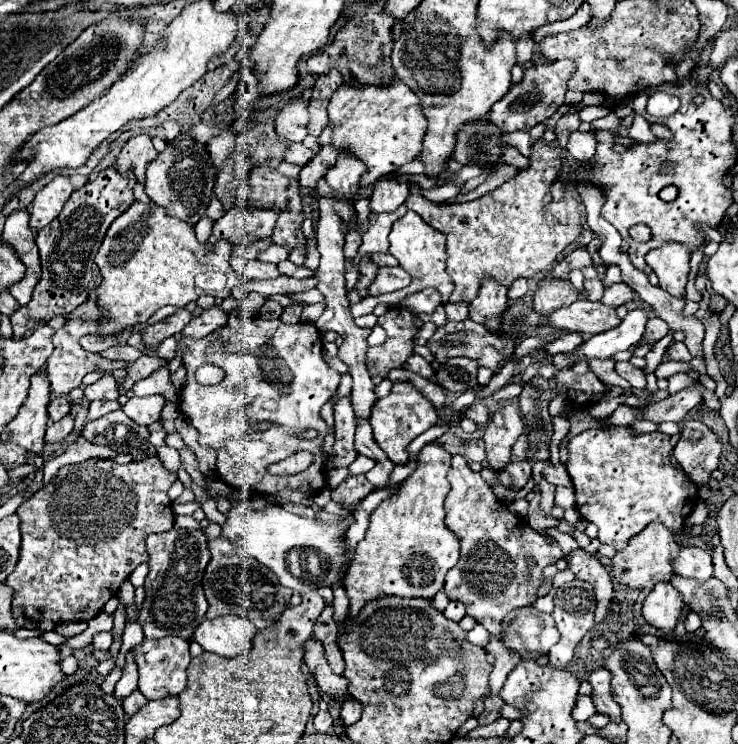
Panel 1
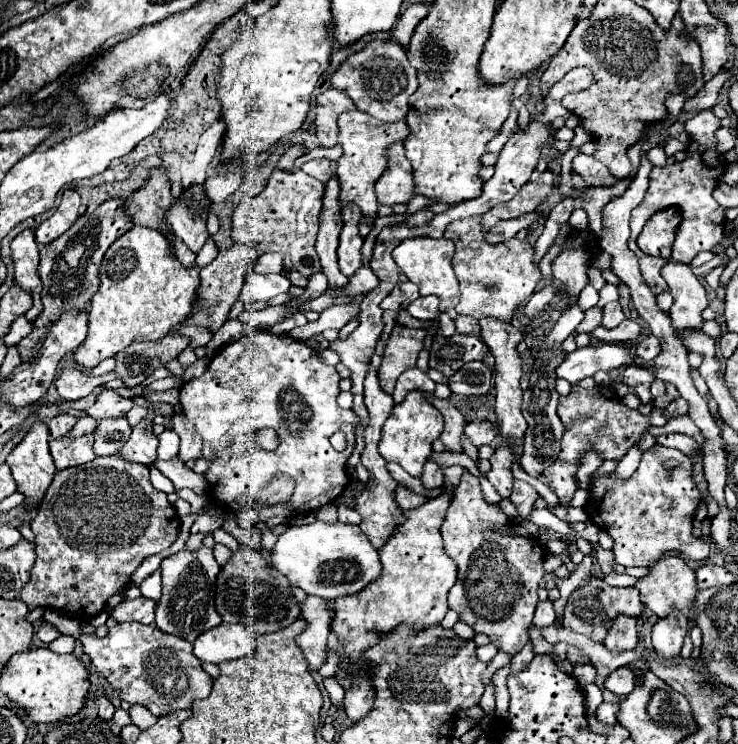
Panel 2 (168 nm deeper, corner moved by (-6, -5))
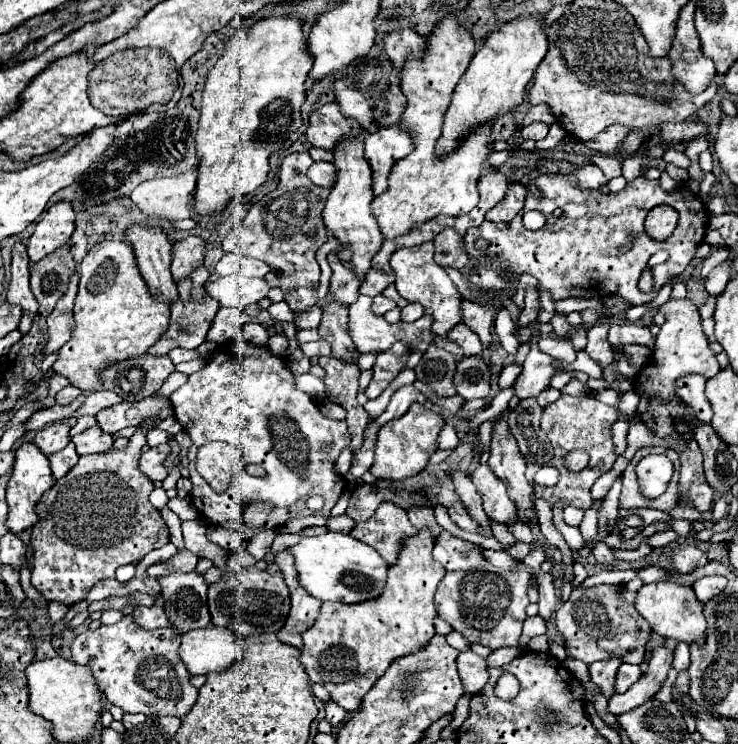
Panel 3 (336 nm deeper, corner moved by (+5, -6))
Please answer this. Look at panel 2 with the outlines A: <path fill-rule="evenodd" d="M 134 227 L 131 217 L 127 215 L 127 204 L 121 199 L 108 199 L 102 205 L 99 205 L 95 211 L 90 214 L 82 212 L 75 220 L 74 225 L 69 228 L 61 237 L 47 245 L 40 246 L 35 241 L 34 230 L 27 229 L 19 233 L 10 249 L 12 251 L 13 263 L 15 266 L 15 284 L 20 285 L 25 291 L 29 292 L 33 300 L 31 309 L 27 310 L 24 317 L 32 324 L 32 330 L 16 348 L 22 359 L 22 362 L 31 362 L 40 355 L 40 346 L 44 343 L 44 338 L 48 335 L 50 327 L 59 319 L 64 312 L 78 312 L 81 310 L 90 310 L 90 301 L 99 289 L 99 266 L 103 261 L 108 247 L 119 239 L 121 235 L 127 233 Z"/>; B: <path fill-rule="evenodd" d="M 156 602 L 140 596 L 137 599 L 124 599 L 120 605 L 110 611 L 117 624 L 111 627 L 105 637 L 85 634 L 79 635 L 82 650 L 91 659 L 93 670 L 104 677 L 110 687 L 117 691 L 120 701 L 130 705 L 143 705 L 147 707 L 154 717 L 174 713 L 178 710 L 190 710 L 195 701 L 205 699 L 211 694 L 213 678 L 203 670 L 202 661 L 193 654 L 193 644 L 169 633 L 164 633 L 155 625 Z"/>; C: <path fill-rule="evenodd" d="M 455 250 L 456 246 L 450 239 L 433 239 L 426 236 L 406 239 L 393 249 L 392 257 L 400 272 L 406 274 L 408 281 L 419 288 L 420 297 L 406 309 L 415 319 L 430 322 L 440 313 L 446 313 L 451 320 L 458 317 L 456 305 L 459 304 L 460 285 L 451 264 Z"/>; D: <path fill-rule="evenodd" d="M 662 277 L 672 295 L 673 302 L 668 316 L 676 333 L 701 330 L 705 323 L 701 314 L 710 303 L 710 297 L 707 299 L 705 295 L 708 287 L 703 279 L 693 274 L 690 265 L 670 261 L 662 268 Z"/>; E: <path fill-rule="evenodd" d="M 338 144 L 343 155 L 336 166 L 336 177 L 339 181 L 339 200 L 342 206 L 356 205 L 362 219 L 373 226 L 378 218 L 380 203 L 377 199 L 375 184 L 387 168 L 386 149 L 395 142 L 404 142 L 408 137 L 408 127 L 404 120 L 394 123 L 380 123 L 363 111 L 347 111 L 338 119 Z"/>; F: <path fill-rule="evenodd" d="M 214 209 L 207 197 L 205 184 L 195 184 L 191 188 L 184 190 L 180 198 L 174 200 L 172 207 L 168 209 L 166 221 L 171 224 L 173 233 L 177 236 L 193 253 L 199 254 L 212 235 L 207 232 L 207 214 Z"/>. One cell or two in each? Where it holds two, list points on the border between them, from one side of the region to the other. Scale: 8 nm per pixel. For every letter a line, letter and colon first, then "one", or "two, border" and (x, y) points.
A: two, border (40, 246), (37, 272), (41, 282), (40, 301), (42, 303), (42, 310), (33, 324)
B: two, border (117, 622), (138, 621), (144, 624), (154, 624)
C: two, border (420, 296), (428, 294), (436, 296), (439, 301), (437, 308), (440, 312)
D: one
E: one
F: one

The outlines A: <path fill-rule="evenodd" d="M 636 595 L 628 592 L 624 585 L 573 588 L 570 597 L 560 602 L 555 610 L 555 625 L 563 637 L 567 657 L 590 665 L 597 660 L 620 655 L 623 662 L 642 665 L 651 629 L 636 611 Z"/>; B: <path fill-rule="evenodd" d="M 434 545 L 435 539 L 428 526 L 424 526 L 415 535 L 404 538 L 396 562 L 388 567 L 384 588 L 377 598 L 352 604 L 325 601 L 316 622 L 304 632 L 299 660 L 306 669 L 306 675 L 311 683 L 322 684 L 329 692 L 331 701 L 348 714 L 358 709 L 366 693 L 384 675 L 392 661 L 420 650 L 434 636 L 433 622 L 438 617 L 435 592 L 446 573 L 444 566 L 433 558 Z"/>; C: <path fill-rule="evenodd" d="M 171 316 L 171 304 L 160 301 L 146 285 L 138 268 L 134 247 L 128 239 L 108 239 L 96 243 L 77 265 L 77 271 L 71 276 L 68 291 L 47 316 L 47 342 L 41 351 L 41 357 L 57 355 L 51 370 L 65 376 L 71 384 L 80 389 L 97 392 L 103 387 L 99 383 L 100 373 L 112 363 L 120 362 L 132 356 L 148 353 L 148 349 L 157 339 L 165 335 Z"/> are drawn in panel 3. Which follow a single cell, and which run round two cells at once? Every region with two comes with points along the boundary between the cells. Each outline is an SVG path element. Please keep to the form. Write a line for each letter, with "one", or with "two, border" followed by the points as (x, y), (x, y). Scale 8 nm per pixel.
A: one
B: one
C: two, border (77, 270), (78, 283), (72, 307), (74, 326), (71, 338), (55, 353)

